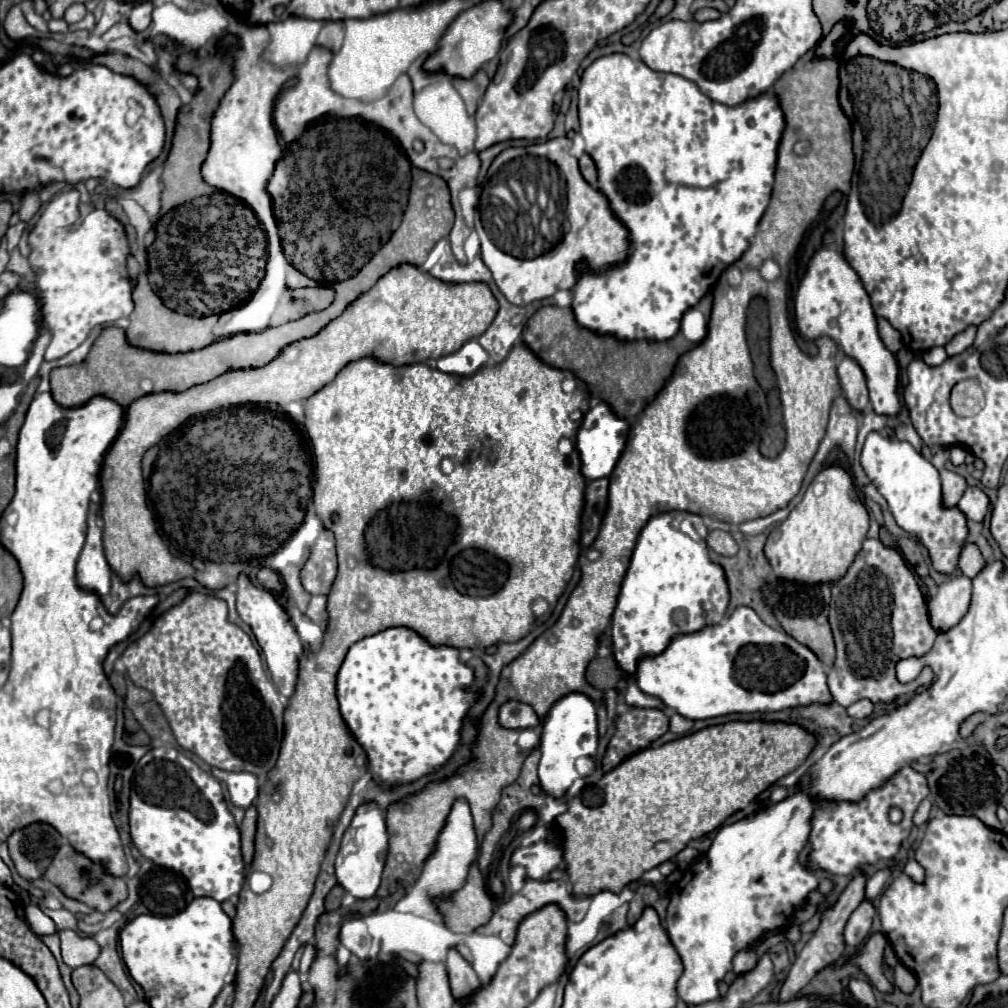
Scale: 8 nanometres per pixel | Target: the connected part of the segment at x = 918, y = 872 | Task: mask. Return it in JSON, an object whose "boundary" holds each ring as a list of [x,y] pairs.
{"boundary":[[[906,859],[898,867],[902,867],[903,872],[906,875],[910,875],[914,881],[922,881],[924,879],[924,871],[922,871],[922,867],[920,867],[920,863],[916,859]]]}

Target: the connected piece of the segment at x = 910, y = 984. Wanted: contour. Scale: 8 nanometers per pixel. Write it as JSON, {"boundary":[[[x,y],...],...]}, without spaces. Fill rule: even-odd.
{"boundary":[[[896,965],[896,969],[894,969],[894,975],[896,975],[896,987],[902,991],[902,993],[906,993],[906,995],[910,995],[914,989],[916,989],[916,977],[904,967],[904,965]]]}

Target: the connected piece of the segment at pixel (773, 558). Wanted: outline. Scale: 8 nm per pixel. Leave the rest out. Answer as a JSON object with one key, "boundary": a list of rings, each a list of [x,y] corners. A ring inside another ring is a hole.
{"boundary":[[[830,463],[816,473],[808,485],[804,499],[790,511],[786,521],[774,527],[768,535],[764,553],[782,579],[800,583],[834,583],[848,571],[852,559],[862,547],[868,533],[868,511],[858,499],[850,473],[840,463]]]}

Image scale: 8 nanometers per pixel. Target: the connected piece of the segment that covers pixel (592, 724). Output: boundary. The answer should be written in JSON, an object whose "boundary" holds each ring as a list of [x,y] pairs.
{"boundary":[[[568,693],[562,699],[558,699],[552,709],[546,715],[546,721],[542,725],[542,737],[540,737],[540,751],[542,759],[538,765],[538,777],[540,785],[548,795],[560,797],[564,795],[574,779],[578,779],[576,771],[576,759],[578,757],[594,757],[598,747],[598,721],[596,721],[596,703],[584,695],[584,693]]]}

